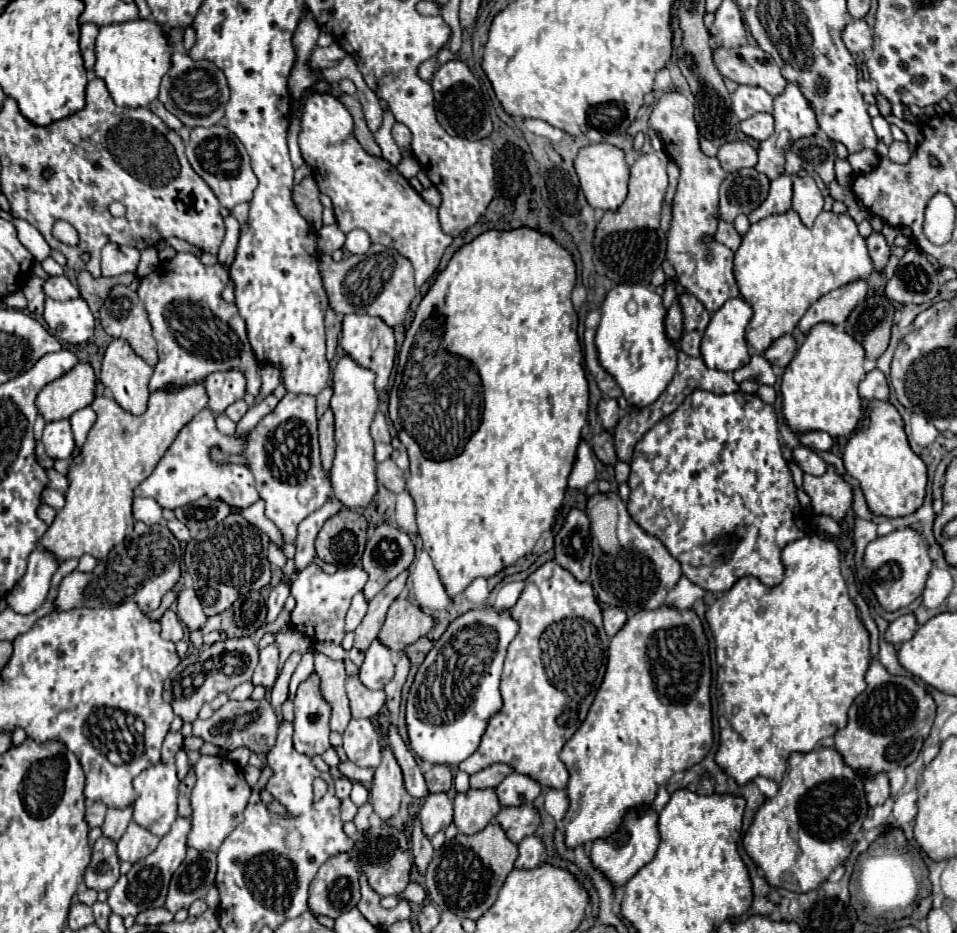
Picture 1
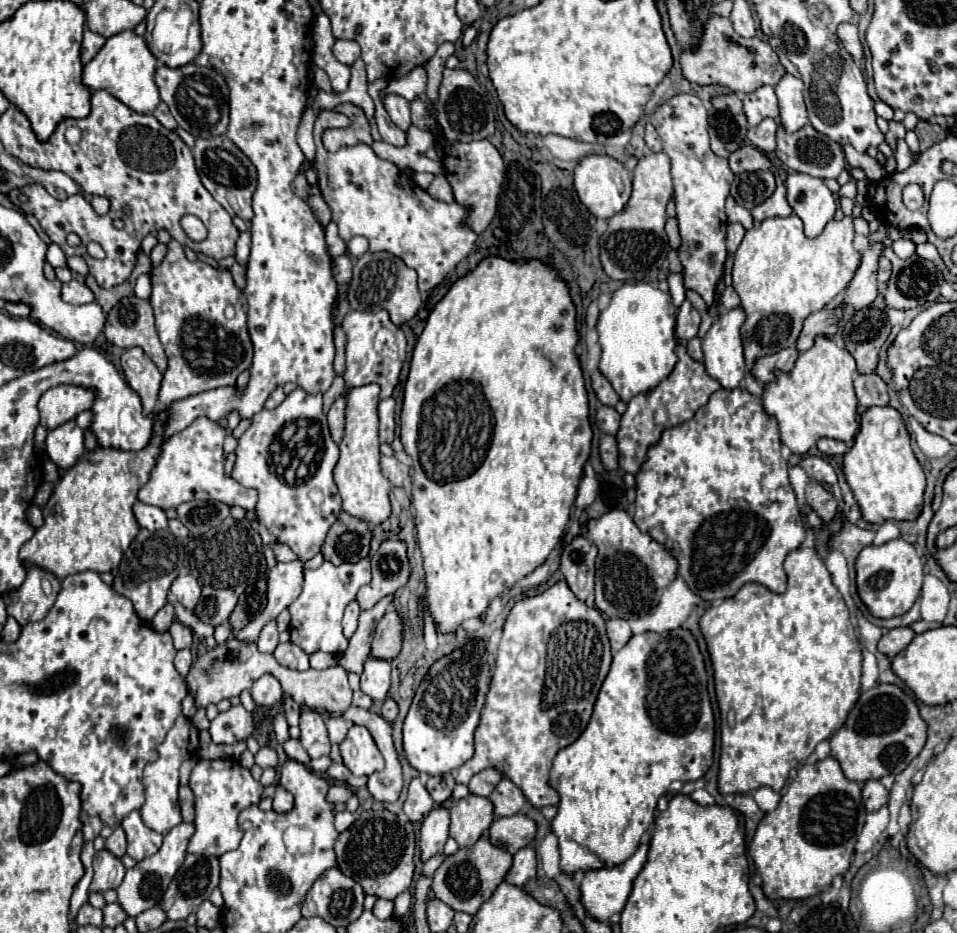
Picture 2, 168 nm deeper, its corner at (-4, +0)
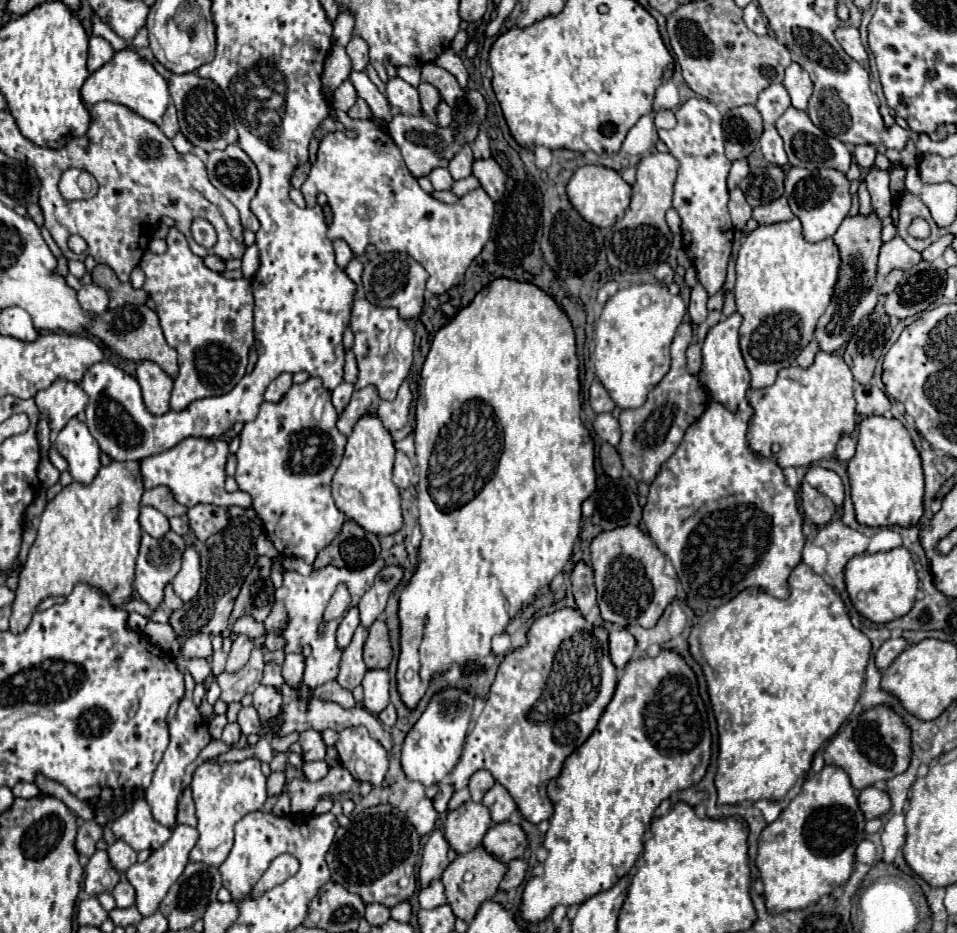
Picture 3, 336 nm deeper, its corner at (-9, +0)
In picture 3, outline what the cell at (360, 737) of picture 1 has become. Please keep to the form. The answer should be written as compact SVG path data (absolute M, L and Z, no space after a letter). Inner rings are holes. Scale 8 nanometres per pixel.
M364 726L338 732L336 750L340 762L358 782L380 786L388 772L388 752Z

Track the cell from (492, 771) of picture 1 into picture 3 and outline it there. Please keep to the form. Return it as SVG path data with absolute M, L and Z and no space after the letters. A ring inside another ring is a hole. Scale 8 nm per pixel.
M478 770L472 774L470 782L468 782L468 790L470 790L470 798L474 802L480 802L484 798L484 794L494 786L494 778L488 770Z

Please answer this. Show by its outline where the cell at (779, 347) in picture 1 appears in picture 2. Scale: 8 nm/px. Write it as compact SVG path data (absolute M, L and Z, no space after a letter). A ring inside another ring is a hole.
M827 306L823 310L807 316L803 322L803 330L795 342L797 350L799 352L809 350L813 346L815 336L819 336L819 334L827 334L827 336L835 334L837 322L841 316L843 316L843 308L833 308L833 306Z

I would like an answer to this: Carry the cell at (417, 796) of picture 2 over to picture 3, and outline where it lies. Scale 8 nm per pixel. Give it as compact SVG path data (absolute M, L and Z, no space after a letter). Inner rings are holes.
M422 798L414 808L410 808L406 812L406 816L414 824L414 828L420 836L430 834L434 830L436 818L438 818L438 814L436 814L436 810L432 810L432 802L428 802L428 798Z

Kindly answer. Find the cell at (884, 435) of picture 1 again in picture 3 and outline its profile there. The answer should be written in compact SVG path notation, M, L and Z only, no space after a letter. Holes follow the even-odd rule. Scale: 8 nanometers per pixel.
M886 416L864 418L858 428L856 454L848 462L850 494L856 520L862 526L900 526L918 524L924 508L924 474L918 450L902 422Z

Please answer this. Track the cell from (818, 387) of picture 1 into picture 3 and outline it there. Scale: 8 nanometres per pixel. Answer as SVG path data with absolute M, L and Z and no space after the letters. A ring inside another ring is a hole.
M816 354L816 362L808 368L790 366L780 370L776 382L768 388L752 390L748 402L754 410L750 428L748 428L748 446L758 458L772 458L776 464L786 470L790 466L810 466L812 462L830 458L836 452L836 444L844 434L852 434L856 426L856 402L854 402L854 376L846 362L836 354ZM778 444L780 450L772 452L772 446Z

